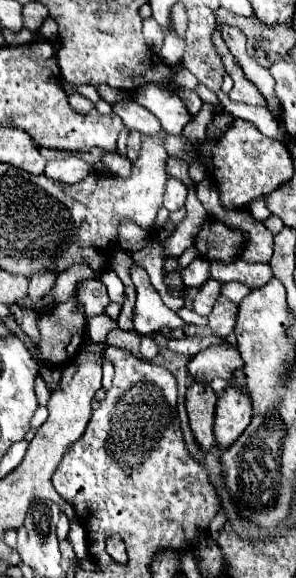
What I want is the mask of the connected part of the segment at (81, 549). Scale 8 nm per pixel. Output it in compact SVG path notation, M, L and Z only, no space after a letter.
M70 521L70 533L68 533L68 539L72 541L74 545L74 553L76 557L84 559L88 555L88 547L86 547L86 535L84 535L84 529L80 523L76 521Z

